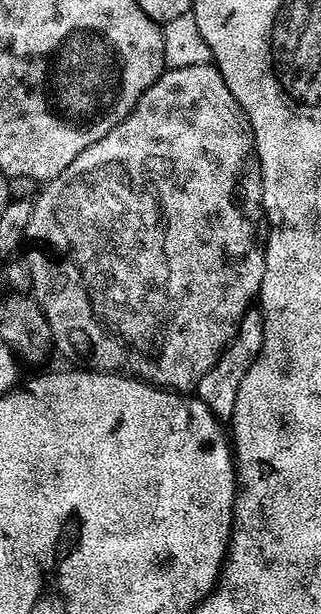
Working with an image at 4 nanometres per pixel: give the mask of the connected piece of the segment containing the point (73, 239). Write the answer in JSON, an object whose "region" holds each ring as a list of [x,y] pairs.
{"region":[[[210,63],[195,67],[183,67],[182,69],[166,68],[165,72],[161,74],[161,78],[155,83],[151,83],[151,87],[147,87],[147,91],[141,96],[139,103],[135,103],[135,107],[129,112],[127,119],[123,119],[123,123],[111,127],[111,131],[107,131],[107,135],[103,135],[103,139],[99,139],[99,143],[91,143],[91,147],[79,151],[79,155],[75,155],[75,159],[71,159],[69,166],[59,176],[44,182],[42,189],[45,190],[33,201],[31,223],[27,223],[25,235],[30,242],[33,240],[37,244],[37,249],[33,249],[27,254],[33,280],[31,293],[41,293],[41,300],[38,302],[41,304],[43,315],[47,315],[47,323],[51,327],[53,336],[53,345],[56,348],[61,348],[65,353],[70,353],[77,360],[74,362],[80,363],[86,369],[102,373],[124,373],[126,377],[136,377],[151,385],[160,385],[162,389],[172,389],[178,393],[188,394],[190,391],[196,390],[199,379],[203,379],[203,375],[207,375],[207,371],[211,371],[211,367],[217,362],[218,355],[224,351],[229,340],[237,333],[243,315],[258,298],[265,270],[265,237],[263,236],[265,208],[263,207],[261,164],[257,158],[257,144],[253,138],[253,128],[247,115],[239,107],[235,95],[231,95],[231,91],[227,91],[227,83],[223,83],[221,72],[218,71],[216,65]]]}

